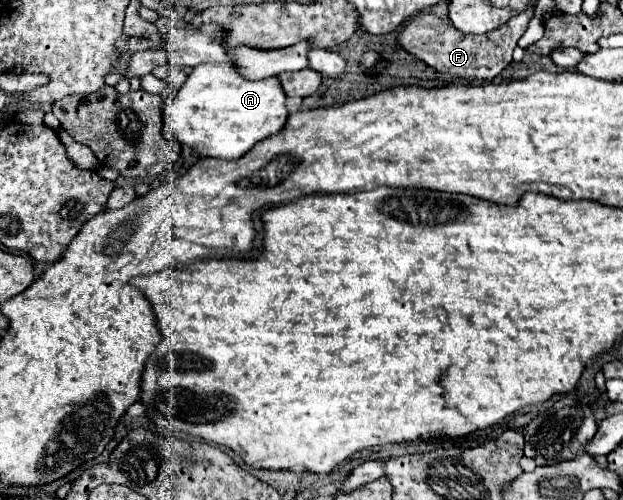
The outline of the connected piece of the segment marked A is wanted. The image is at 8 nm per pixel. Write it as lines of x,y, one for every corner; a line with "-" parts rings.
195,66
181,90
177,90
169,102
165,100
163,132
169,140
193,148
199,156
207,158
241,158
261,138
279,132
287,122
285,94
275,76
263,80
245,80
235,74
235,66

